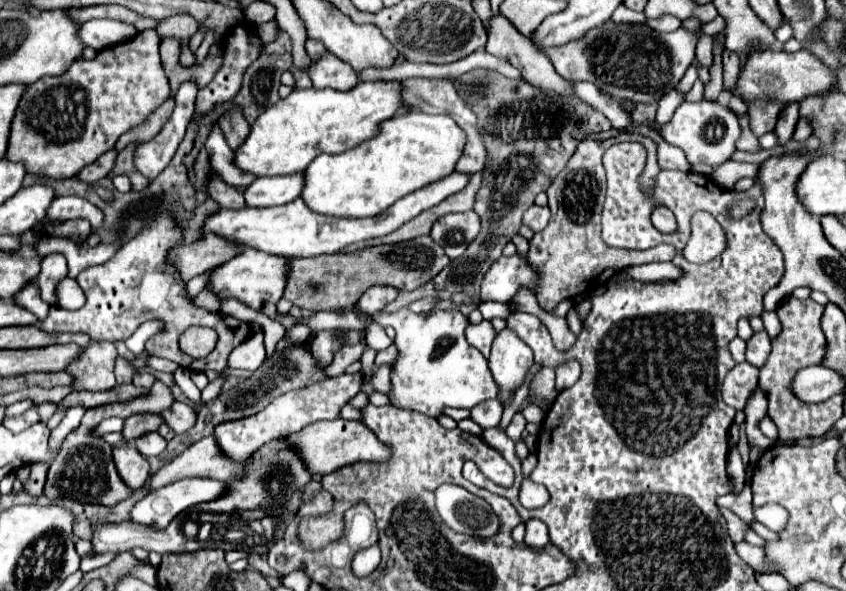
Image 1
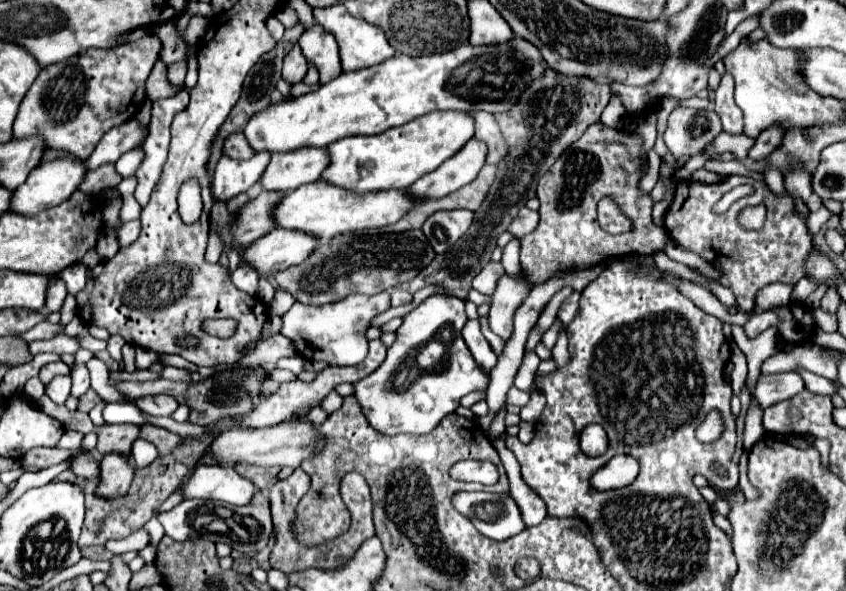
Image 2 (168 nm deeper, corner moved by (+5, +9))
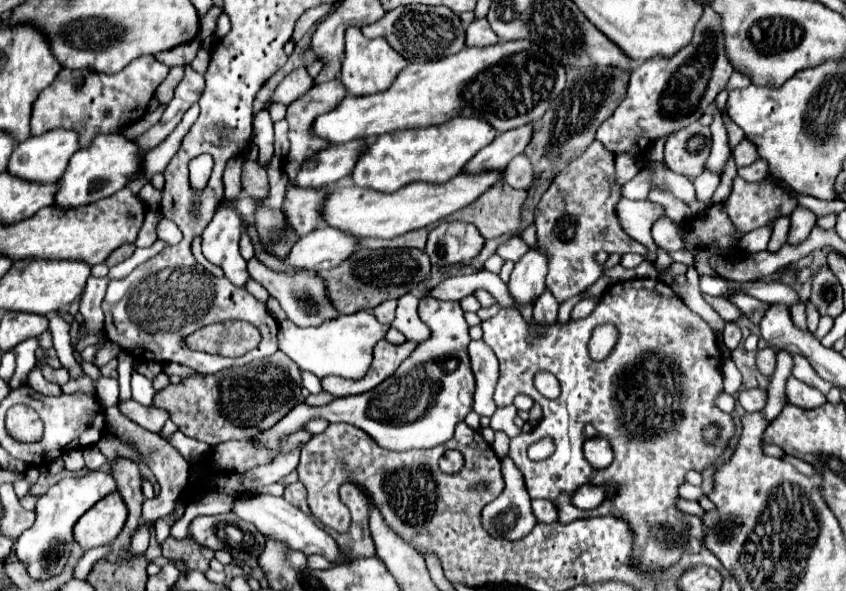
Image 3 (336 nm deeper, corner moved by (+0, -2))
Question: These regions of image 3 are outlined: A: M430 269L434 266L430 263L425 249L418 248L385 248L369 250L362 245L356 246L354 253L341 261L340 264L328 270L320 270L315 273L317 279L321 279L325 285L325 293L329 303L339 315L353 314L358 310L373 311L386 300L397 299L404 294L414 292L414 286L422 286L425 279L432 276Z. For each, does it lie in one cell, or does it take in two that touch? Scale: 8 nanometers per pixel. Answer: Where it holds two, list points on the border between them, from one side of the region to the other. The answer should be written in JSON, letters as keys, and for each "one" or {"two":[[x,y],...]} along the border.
{"A":"one"}

